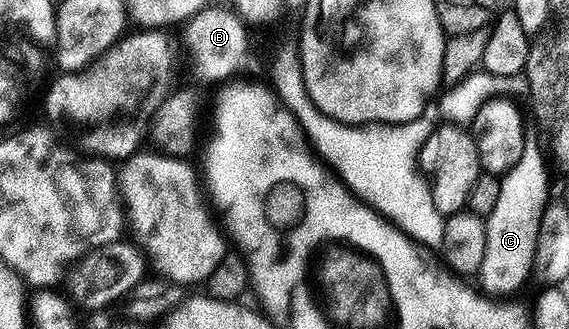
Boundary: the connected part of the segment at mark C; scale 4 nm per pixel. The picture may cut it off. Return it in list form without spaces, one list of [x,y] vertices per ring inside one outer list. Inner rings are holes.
[[[525,146],[520,161],[504,173],[494,210],[484,221],[486,258],[482,258],[478,281],[481,284],[479,287],[489,297],[508,298],[511,292],[518,291],[527,282],[528,275],[533,275],[536,243],[541,230],[540,218],[549,198],[544,158],[538,149]]]

